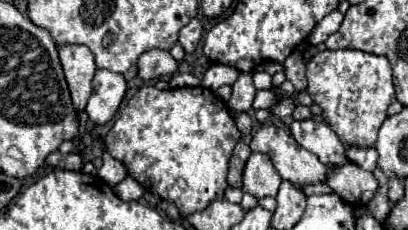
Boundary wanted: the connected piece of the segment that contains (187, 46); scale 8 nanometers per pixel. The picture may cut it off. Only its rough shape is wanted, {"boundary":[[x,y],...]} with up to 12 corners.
{"boundary":[[194,17],[180,31],[184,51],[194,51],[202,37],[202,23]]}

